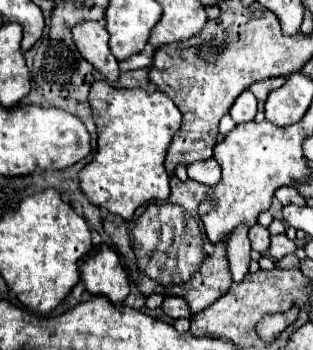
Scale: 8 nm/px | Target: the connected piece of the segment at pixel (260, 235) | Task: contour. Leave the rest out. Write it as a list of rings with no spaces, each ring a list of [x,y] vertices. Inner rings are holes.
[[[255,224],[249,230],[249,240],[251,240],[251,248],[257,250],[259,254],[265,254],[269,250],[269,230],[263,228],[261,224]]]

